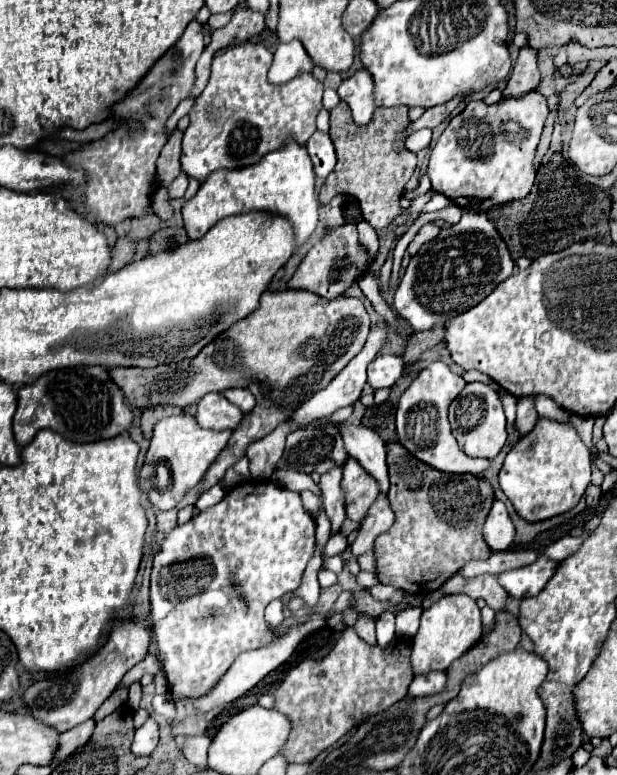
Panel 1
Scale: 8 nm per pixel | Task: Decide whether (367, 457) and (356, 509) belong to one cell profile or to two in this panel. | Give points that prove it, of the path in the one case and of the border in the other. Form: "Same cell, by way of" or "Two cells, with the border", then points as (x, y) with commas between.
Two cells, with the border (348, 457), (357, 460), (357, 462), (361, 464), (361, 466), (377, 481), (379, 494)

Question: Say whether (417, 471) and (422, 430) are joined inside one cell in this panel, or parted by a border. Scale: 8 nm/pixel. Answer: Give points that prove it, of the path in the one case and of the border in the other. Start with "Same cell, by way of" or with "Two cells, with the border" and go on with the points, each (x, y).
Two cells, with the border (397, 440), (413, 456), (416, 456), (435, 470), (449, 474), (474, 474), (478, 476)

